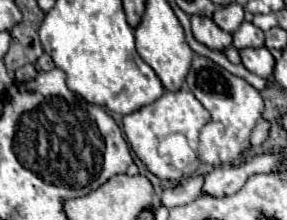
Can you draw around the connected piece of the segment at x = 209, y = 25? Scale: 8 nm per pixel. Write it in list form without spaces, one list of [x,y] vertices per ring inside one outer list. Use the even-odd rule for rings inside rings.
[[[192,16],[192,34],[198,42],[202,42],[204,46],[208,46],[210,50],[218,50],[224,52],[230,44],[232,44],[232,36],[226,34],[224,30],[220,30],[212,18],[202,18],[202,16]]]

